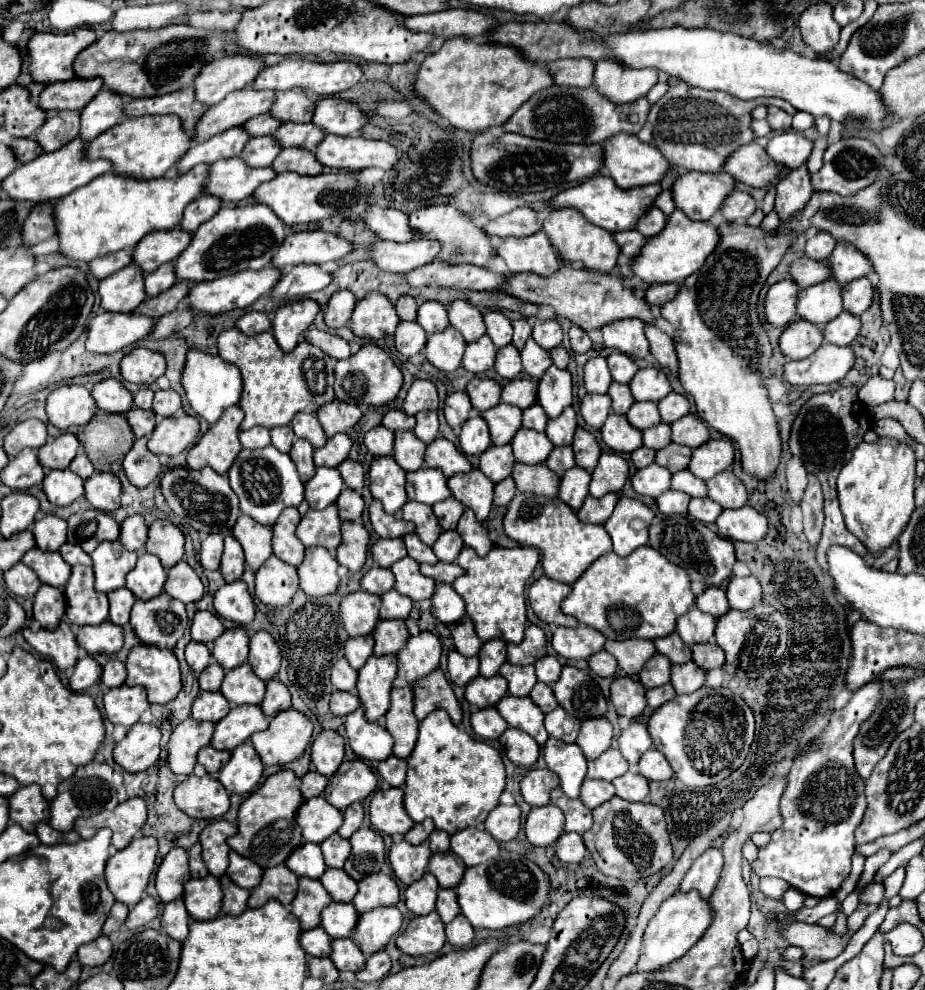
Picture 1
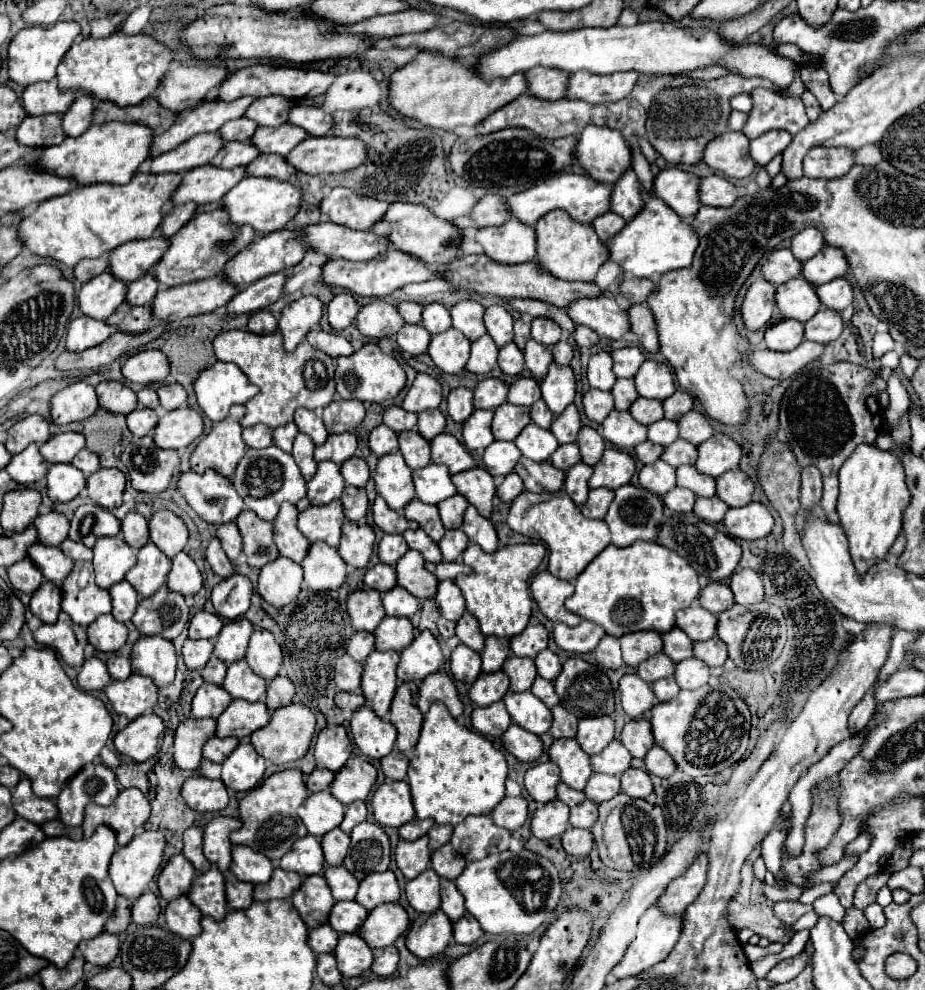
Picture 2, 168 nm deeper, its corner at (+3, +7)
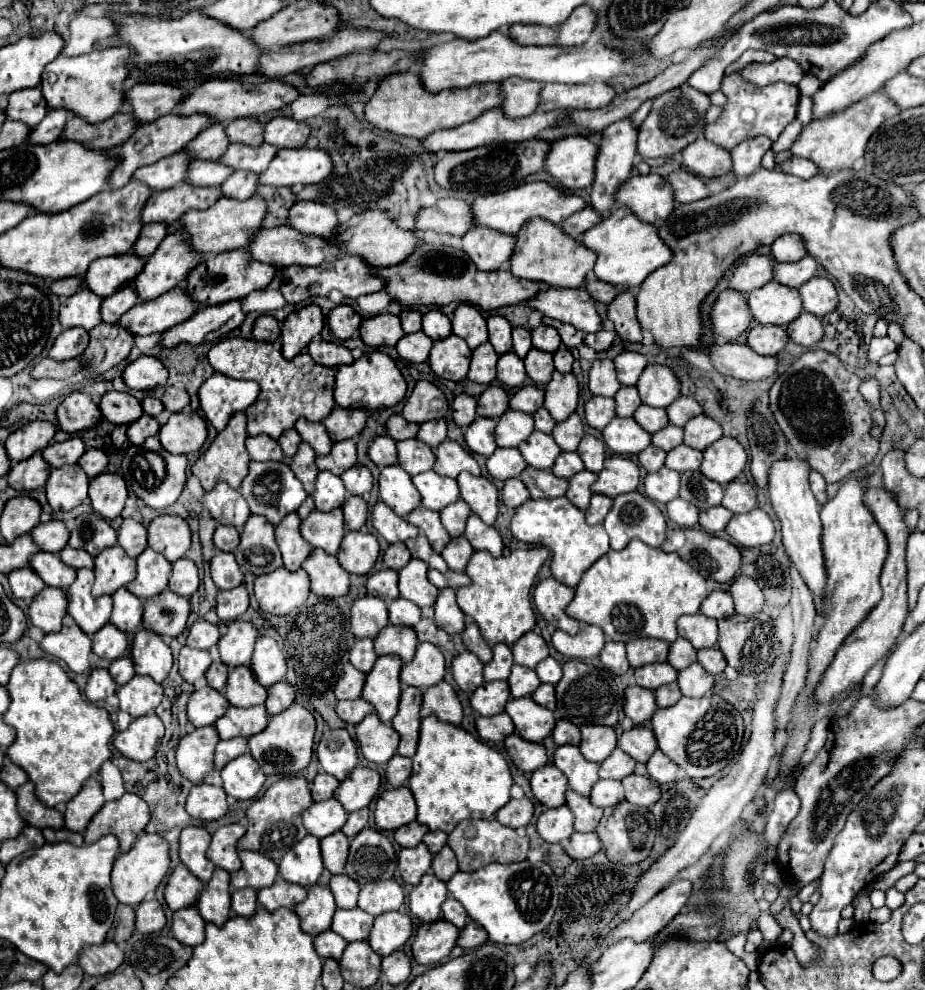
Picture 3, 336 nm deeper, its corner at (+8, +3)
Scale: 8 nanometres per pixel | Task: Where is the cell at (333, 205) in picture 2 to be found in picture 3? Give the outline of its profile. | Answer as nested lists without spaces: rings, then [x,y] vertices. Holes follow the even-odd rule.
[[[296,201],[288,211],[288,223],[302,235],[320,235],[324,239],[332,237],[338,227],[336,211],[312,201]]]

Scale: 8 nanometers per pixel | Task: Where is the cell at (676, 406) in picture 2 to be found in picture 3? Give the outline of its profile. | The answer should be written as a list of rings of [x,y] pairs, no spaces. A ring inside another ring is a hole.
[[[678,397],[666,411],[668,411],[668,417],[670,417],[670,425],[684,427],[692,417],[702,413],[702,407],[692,397]]]

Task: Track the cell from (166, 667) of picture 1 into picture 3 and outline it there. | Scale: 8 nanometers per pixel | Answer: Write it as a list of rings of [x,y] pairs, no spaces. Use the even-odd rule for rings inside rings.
[[[140,629],[134,635],[132,661],[138,675],[148,675],[156,683],[162,683],[172,669],[172,651],[160,635]]]

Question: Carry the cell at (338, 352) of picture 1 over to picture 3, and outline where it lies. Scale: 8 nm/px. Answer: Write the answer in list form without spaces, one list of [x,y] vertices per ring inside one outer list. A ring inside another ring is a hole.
[[[316,337],[316,341],[312,341],[312,345],[308,345],[308,353],[312,355],[312,359],[316,363],[326,365],[326,367],[340,367],[340,365],[348,365],[354,361],[346,347],[324,341],[320,337]]]

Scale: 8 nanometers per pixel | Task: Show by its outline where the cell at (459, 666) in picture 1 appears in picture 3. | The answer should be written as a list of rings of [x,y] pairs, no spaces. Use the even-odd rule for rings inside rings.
[[[470,651],[460,653],[454,661],[452,661],[452,675],[454,681],[458,683],[458,687],[464,693],[474,693],[482,683],[482,667],[484,663]]]

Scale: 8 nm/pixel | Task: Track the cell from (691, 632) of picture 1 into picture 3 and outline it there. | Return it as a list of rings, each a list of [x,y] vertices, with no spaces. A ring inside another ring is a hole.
[[[702,613],[682,615],[678,619],[678,635],[688,639],[694,649],[708,649],[718,641],[718,625],[716,619],[710,619]]]

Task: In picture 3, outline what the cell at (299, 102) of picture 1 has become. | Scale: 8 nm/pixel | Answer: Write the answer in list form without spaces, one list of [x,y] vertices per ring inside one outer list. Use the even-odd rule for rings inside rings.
[[[234,119],[226,123],[224,131],[228,135],[230,143],[244,143],[244,145],[260,145],[262,143],[262,123],[258,119]]]

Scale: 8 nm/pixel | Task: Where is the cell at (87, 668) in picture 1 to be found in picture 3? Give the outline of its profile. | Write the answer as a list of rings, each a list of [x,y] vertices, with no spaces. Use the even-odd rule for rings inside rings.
[[[94,669],[90,673],[88,685],[86,685],[86,697],[88,697],[88,701],[96,703],[96,701],[102,701],[102,699],[114,695],[116,689],[118,689],[118,685],[106,669]]]

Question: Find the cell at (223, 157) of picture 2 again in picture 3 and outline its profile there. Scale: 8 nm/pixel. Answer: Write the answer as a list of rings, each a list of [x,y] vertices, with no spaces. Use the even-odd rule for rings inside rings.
[[[192,161],[186,173],[186,183],[200,185],[200,187],[216,187],[232,173],[226,165],[220,165],[218,161]]]

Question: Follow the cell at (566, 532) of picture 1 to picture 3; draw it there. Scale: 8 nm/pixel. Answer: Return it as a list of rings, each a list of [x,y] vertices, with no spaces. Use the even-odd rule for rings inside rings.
[[[566,497],[538,501],[528,499],[516,509],[510,529],[518,541],[548,547],[552,551],[552,577],[568,587],[576,587],[584,571],[610,549],[604,525],[588,525],[584,513]]]

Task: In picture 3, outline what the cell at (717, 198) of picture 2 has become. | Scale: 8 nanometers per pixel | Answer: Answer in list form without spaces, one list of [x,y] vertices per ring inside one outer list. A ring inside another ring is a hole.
[[[686,169],[672,171],[666,177],[666,181],[670,183],[670,187],[674,191],[674,199],[678,203],[692,203],[692,201],[698,201],[698,199],[704,199],[710,195],[706,183]]]

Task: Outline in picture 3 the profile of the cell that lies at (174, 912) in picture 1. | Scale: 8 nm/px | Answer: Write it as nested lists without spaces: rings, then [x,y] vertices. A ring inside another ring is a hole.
[[[196,907],[180,909],[172,917],[174,937],[188,947],[196,947],[204,941],[204,927],[206,927],[206,921],[200,917]]]

